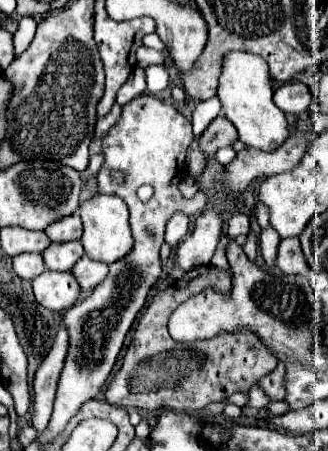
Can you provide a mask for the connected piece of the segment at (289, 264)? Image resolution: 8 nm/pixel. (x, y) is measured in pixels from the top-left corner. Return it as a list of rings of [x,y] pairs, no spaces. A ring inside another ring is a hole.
[[[297,237],[281,239],[275,265],[287,275],[297,275],[297,273],[303,275],[309,271],[309,265],[305,265],[305,257],[301,253],[301,245]]]

